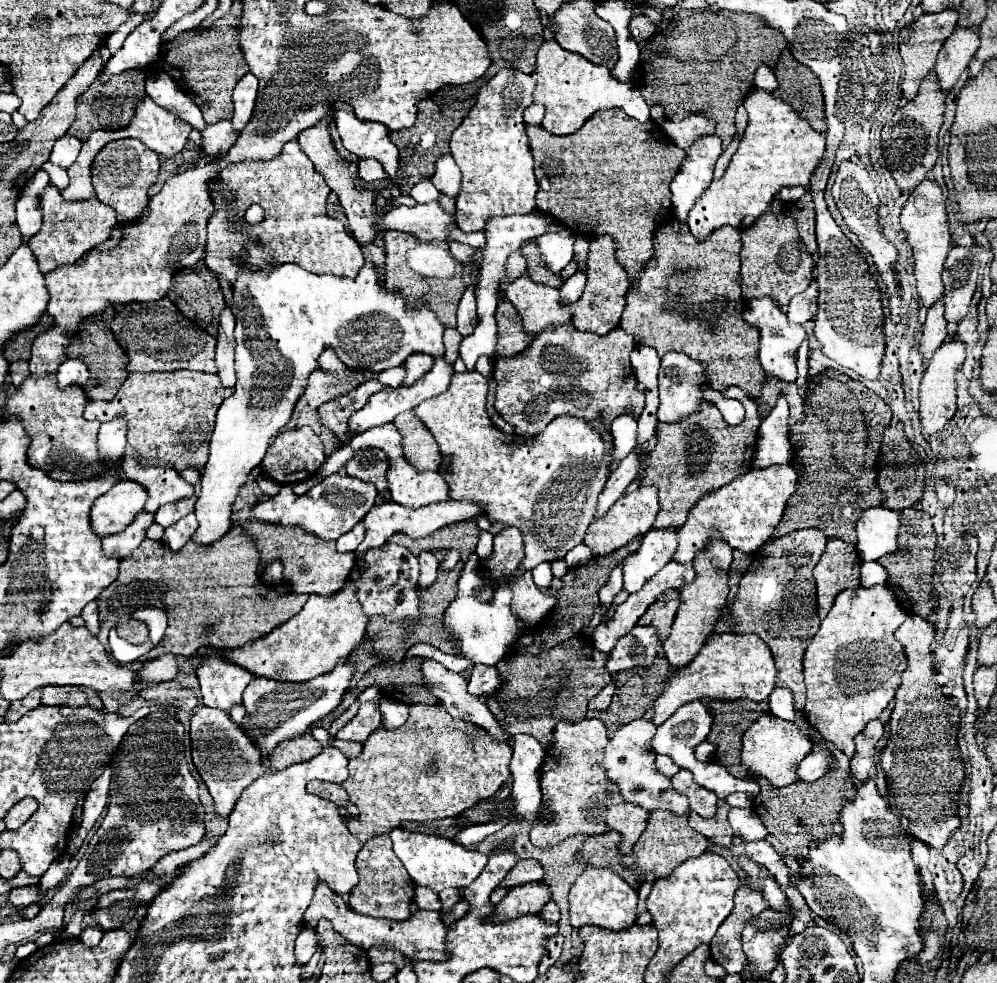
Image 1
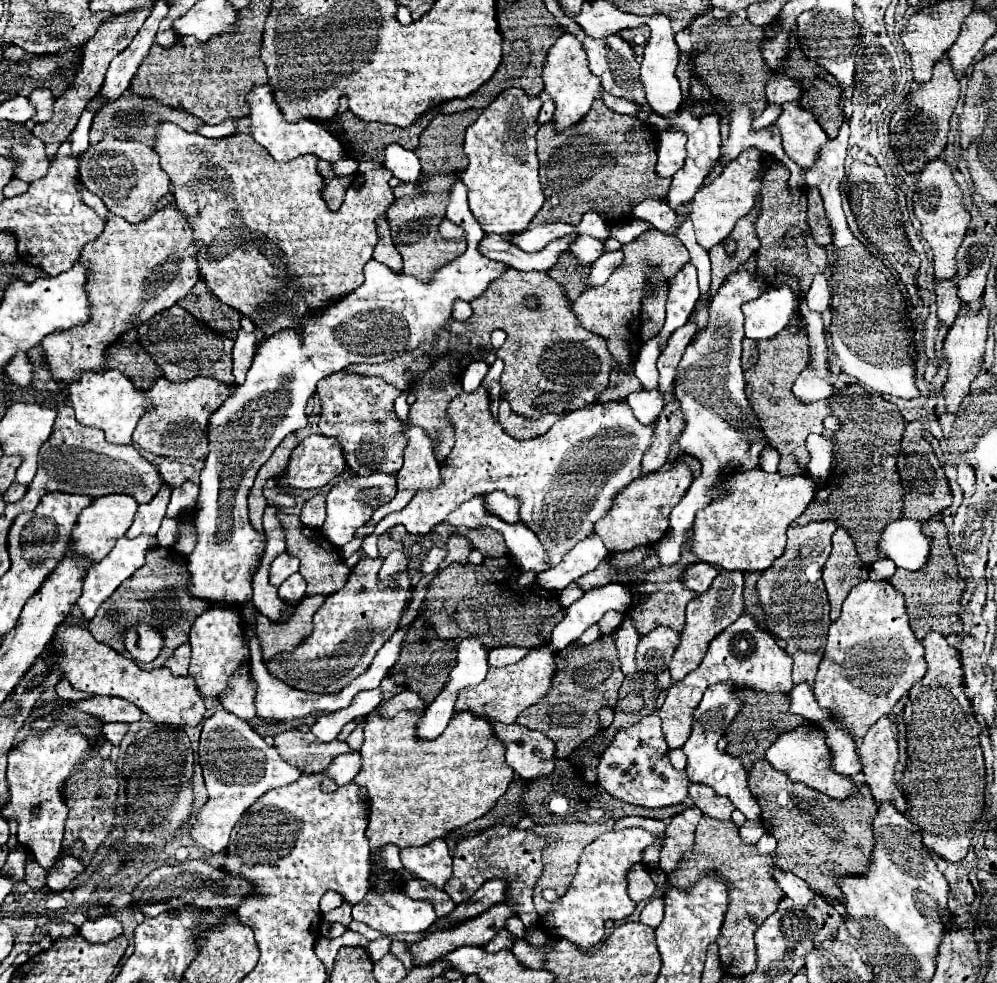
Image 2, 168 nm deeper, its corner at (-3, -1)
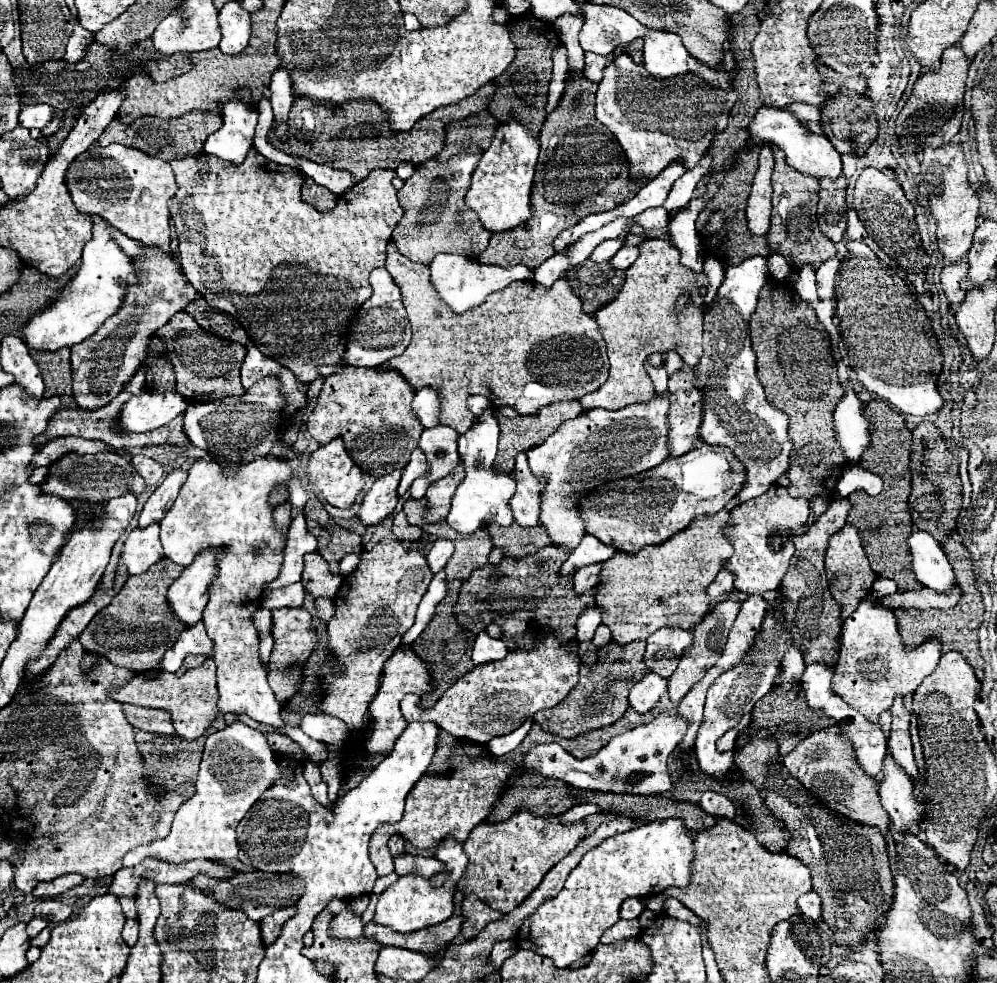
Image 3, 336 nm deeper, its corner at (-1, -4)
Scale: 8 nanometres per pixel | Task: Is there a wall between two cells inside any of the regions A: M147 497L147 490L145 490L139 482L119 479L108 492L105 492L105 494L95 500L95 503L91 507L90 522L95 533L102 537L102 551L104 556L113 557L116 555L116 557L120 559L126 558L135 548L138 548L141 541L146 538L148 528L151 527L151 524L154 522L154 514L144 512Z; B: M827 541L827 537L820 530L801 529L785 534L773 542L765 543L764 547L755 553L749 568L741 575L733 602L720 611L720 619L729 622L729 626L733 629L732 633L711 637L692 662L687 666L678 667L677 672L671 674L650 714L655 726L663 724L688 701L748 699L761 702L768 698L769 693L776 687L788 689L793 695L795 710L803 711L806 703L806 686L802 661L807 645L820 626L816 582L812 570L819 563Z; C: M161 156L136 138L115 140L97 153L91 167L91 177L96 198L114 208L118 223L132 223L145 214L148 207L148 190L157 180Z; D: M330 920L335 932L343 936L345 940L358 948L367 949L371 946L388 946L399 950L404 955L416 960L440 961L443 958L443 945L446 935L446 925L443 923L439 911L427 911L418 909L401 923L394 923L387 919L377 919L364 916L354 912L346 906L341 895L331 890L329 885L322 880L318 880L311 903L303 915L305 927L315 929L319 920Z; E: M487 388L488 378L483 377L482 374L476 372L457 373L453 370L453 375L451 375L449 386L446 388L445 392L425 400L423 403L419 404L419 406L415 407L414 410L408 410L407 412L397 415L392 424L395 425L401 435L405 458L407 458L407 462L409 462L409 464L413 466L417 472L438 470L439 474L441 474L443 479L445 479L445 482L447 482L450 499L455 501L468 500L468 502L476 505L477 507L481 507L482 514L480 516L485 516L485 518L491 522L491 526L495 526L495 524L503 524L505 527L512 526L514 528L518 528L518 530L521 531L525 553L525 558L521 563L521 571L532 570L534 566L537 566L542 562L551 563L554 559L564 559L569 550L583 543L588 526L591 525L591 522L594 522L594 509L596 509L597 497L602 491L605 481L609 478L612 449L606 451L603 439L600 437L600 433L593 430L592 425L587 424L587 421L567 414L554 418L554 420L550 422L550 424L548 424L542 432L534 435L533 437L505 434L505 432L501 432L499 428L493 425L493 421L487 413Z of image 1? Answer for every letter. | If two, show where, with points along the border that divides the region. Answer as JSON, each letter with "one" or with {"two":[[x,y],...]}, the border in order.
{"A":{"two":[[143,511],[120,531],[102,537]]},"B":{"two":[[732,633],[754,633],[764,642],[770,651],[776,668],[776,686]]},"C":"one","D":"one","E":{"two":[[414,410],[413,414],[428,429],[436,441],[441,454],[438,469]]}}

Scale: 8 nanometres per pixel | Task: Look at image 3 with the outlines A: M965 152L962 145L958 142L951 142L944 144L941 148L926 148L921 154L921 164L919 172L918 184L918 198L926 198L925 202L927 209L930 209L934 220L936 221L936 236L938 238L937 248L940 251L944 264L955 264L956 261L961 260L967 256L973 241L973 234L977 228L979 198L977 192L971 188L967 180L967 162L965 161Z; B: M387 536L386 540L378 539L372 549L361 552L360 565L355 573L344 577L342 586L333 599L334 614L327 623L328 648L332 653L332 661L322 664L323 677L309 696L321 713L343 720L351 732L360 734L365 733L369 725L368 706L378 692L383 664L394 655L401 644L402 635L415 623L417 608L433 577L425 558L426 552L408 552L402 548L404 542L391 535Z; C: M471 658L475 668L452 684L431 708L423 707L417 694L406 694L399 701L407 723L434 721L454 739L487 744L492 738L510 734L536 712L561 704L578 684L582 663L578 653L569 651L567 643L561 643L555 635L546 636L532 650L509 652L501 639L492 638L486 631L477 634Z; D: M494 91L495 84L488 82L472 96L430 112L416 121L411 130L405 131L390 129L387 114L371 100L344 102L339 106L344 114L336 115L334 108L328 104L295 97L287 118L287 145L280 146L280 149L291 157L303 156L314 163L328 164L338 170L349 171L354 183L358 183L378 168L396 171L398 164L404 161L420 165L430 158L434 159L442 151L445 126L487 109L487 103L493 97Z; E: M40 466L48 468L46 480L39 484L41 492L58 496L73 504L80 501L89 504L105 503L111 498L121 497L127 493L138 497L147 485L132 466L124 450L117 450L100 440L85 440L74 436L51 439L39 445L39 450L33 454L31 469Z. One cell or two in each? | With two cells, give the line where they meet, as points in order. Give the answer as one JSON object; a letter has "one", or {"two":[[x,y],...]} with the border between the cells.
{"A":"one","B":"one","C":{"two":[[509,652],[501,659],[481,663],[475,667]]},"D":"one","E":{"two":[[124,452],[105,449],[93,453],[79,454],[74,451],[68,451],[46,466]]}}

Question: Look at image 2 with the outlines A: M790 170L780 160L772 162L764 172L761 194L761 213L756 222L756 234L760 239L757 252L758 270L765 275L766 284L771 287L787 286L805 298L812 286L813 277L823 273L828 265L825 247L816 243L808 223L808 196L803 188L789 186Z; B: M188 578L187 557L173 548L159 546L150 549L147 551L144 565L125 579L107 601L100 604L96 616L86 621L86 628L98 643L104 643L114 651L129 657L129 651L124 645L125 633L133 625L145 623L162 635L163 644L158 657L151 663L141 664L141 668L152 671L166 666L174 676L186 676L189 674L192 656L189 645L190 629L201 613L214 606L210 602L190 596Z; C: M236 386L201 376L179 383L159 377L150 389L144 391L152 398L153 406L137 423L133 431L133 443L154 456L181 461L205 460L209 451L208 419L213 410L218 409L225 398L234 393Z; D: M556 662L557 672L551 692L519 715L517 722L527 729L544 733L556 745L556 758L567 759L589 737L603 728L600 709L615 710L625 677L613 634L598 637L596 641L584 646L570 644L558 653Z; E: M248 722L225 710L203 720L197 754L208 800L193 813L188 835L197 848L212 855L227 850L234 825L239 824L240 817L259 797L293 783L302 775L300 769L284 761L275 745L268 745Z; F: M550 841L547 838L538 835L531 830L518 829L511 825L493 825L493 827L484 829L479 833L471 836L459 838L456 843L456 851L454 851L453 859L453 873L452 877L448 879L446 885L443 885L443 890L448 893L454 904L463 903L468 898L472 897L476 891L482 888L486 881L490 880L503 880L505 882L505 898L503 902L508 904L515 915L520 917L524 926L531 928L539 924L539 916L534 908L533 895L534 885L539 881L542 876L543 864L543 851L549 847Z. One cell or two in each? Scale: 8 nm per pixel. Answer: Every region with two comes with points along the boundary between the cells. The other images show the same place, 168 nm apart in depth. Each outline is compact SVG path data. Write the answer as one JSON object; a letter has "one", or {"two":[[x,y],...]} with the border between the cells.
{"A":"one","B":{"two":[[188,642],[180,644],[165,661],[165,665]]},"C":"one","D":"one","E":"one","F":"one"}

